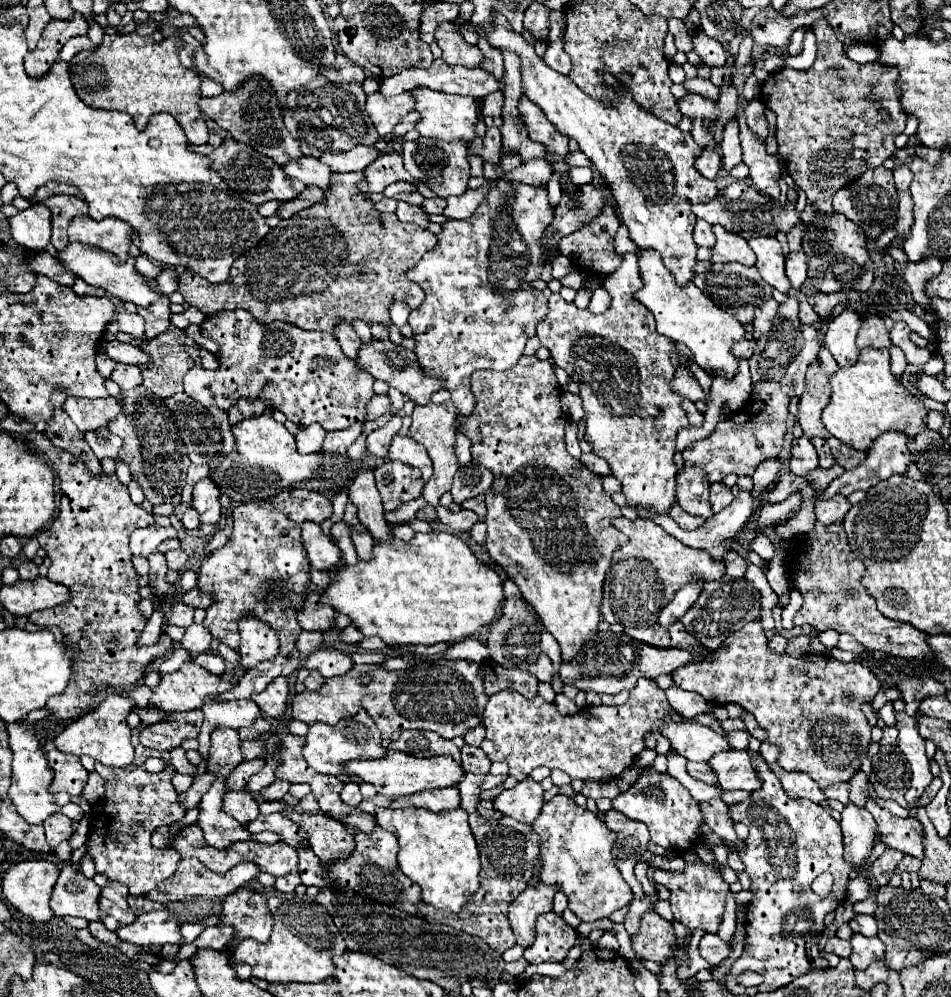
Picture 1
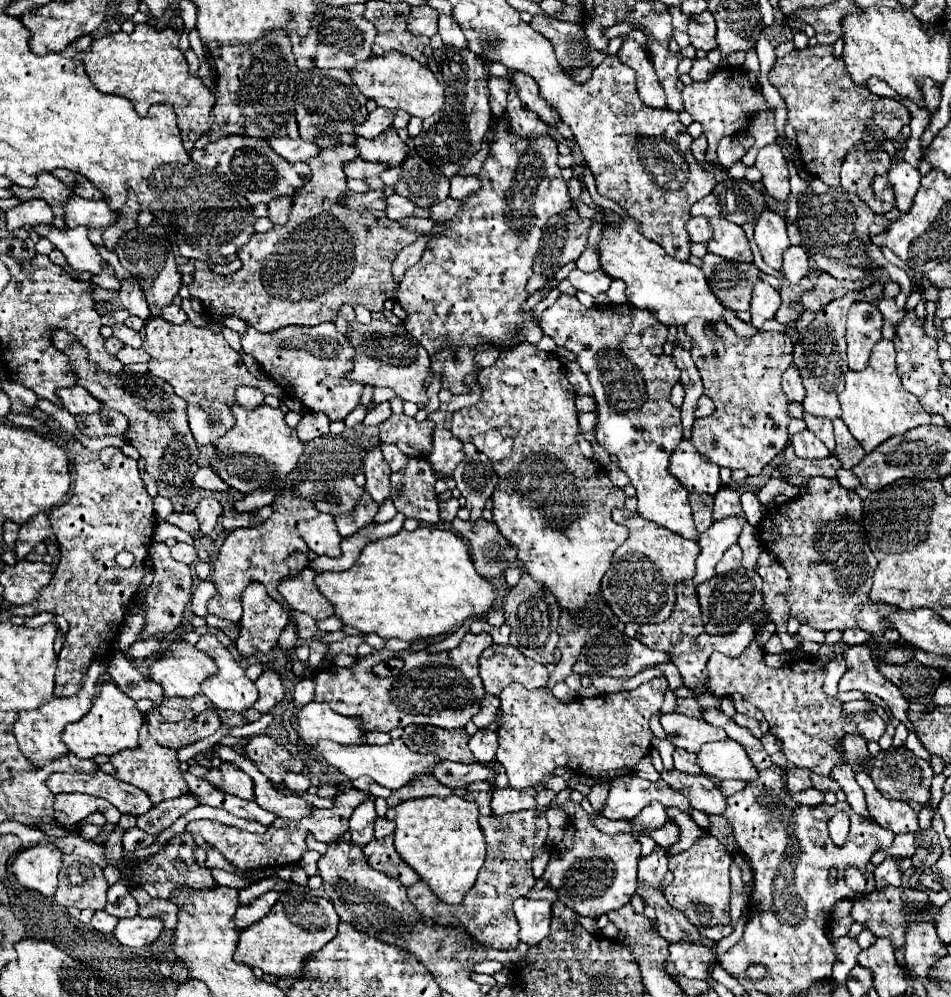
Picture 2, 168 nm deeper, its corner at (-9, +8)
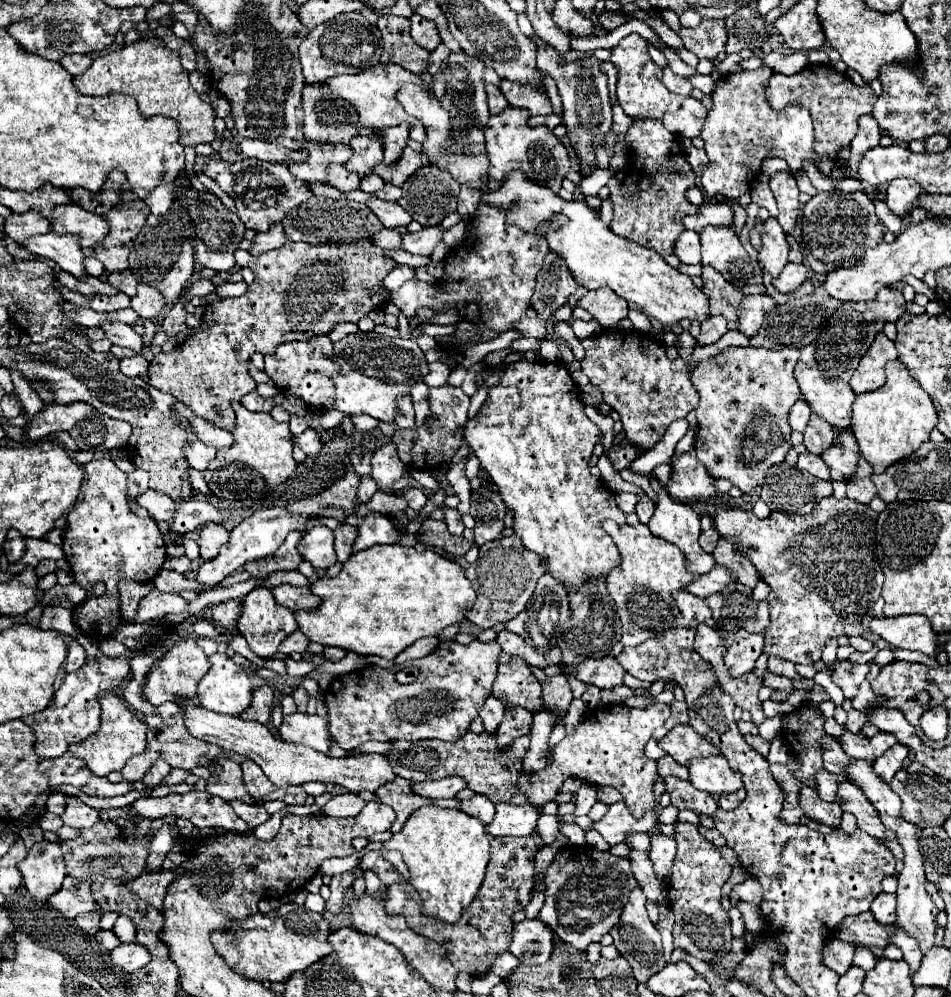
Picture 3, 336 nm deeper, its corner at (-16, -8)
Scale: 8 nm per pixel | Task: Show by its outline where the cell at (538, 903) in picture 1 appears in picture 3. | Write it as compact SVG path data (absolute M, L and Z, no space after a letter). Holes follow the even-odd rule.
M538 918L514 924L510 952L522 964L544 964L554 948L554 932Z

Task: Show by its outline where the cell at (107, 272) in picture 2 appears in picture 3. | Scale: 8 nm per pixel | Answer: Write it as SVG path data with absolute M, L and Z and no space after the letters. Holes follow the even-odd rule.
M130 270L110 272L110 274L106 274L106 282L110 286L114 286L118 292L126 294L126 296L134 296L136 294L136 280L134 280L134 276L132 276Z

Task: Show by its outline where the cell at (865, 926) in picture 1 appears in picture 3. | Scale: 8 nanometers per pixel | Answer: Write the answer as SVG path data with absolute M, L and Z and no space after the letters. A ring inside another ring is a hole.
M856 946L854 964L856 964L856 966L860 966L860 968L864 968L864 970L868 972L868 970L872 970L872 968L874 968L874 964L876 964L876 956L874 956L868 948L864 948L864 946Z

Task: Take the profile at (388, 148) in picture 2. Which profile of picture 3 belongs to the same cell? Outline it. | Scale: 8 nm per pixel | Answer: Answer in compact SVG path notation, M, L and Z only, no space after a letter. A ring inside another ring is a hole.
M410 146L404 148L402 156L394 162L394 164L378 164L374 168L374 174L378 174L386 184L394 184L394 186L402 186L404 180L416 172L416 168L422 168L424 160L422 154L416 154Z

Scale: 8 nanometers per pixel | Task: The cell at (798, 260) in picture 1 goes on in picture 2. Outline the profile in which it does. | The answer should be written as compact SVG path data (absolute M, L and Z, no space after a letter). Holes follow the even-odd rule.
M789 246L783 254L783 268L781 268L781 274L797 284L803 276L807 276L809 272L809 258L805 254L805 250L801 246Z

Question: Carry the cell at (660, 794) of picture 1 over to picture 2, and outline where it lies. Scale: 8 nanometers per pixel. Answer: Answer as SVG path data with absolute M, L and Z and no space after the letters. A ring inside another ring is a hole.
M629 774L611 780L609 796L601 814L607 820L631 820L653 800L659 800L663 806L675 806L681 812L689 812L691 808L689 800L685 800L681 792L675 792L665 780L649 782L637 774Z

